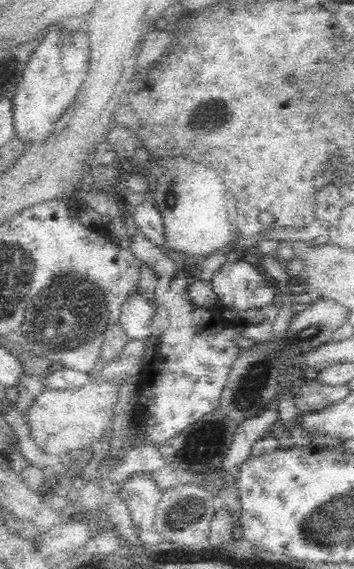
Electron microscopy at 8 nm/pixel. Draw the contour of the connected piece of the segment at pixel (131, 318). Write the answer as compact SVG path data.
M144 287L138 298L130 299L130 302L122 306L119 322L124 325L131 339L145 340L152 336L150 324L152 324L152 317L157 307L150 287Z

